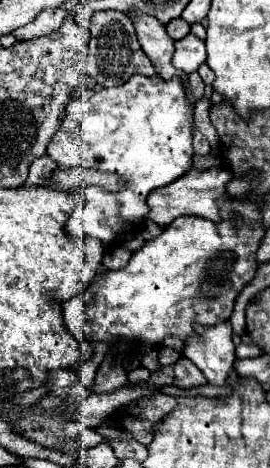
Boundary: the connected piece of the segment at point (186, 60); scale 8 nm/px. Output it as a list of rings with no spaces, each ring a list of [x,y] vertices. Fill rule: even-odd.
[[[192,33],[186,35],[184,39],[176,41],[176,51],[172,57],[172,65],[180,71],[184,71],[186,75],[194,73],[202,63],[206,61],[206,49],[204,49],[204,41],[200,41],[198,37],[194,37]]]

